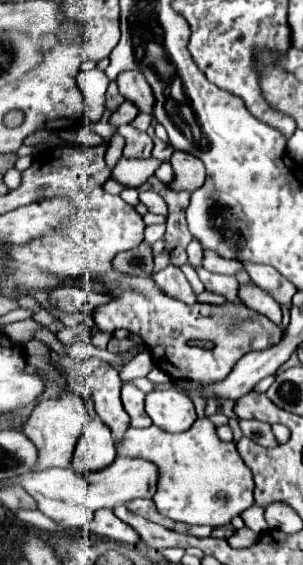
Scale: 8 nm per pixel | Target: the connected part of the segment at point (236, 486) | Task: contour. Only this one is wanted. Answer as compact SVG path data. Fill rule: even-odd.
M208 417L196 419L184 433L168 433L156 425L148 429L130 427L120 441L118 455L156 463L160 483L154 503L164 517L188 525L222 527L254 505L252 471L244 465L234 443L224 443L216 437L216 427Z

